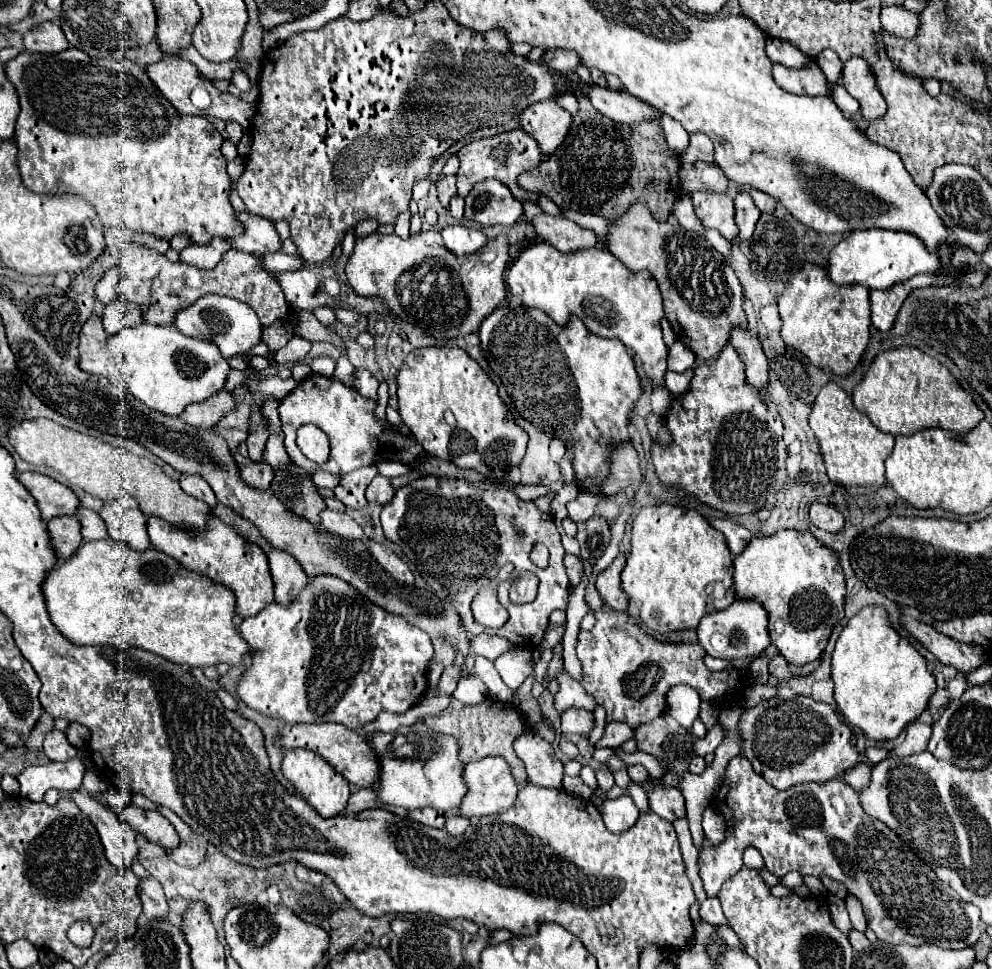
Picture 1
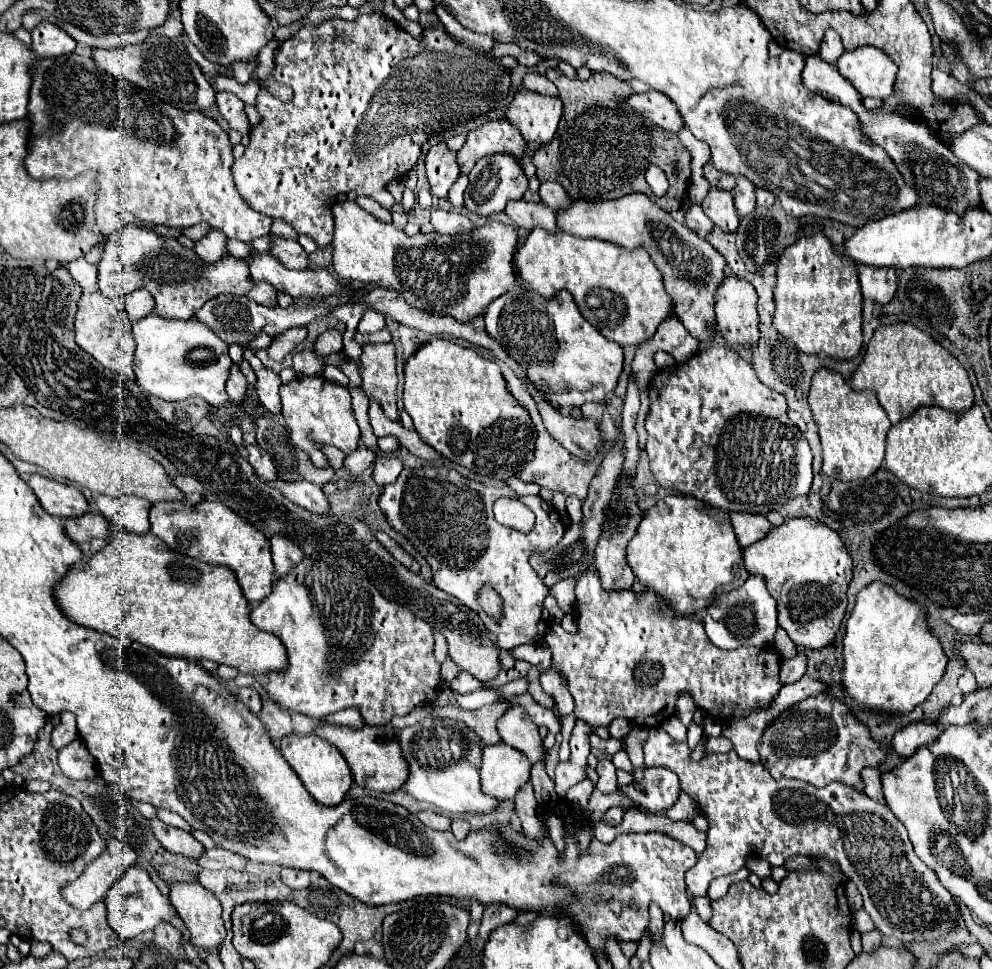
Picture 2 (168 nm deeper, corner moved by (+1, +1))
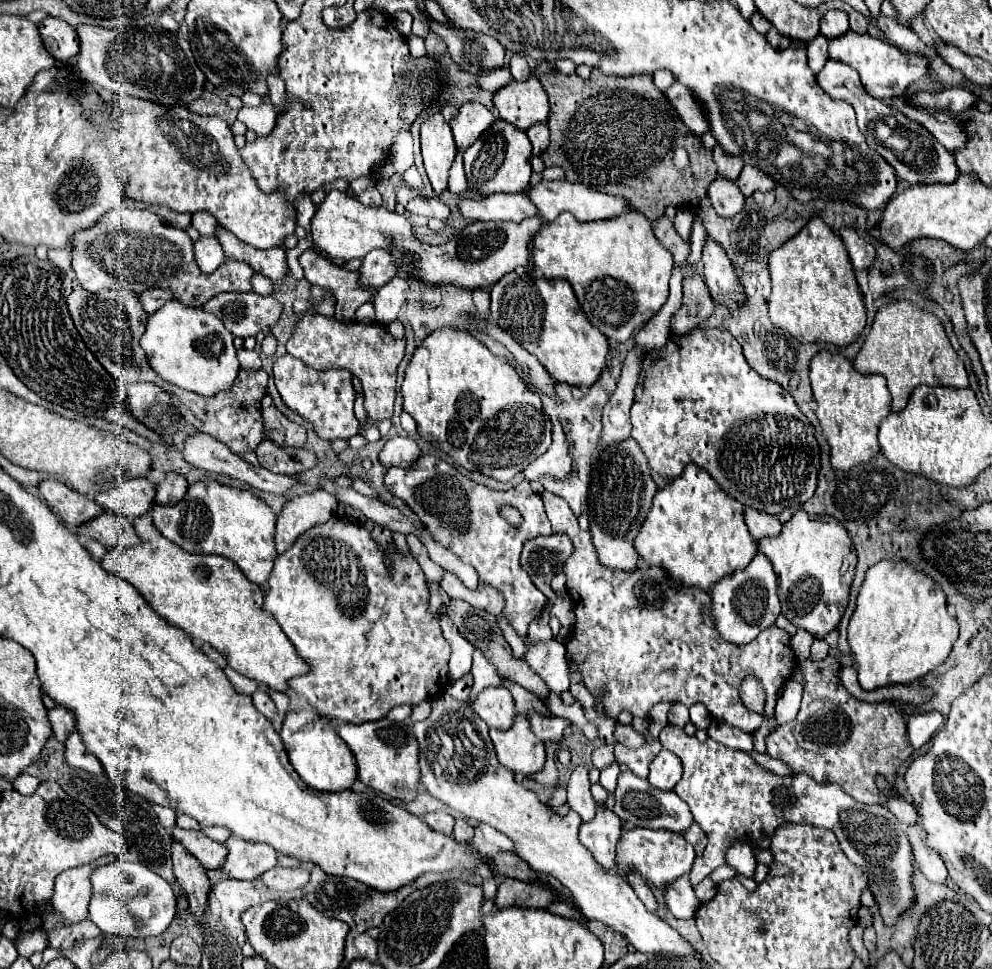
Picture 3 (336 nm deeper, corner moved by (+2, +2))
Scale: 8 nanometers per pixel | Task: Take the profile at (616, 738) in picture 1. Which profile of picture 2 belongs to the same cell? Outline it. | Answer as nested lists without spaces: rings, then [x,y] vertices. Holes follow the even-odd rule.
[[[661,726],[651,728],[651,736],[645,744],[645,764],[671,768],[681,780],[681,790],[699,804],[701,814],[709,822],[707,848],[699,854],[697,864],[685,874],[687,890],[693,896],[705,896],[711,880],[741,870],[749,854],[765,858],[771,866],[783,866],[783,862],[793,854],[811,854],[831,858],[843,868],[843,872],[847,872],[849,880],[857,884],[863,896],[863,908],[881,934],[895,936],[897,940],[907,944],[913,940],[937,940],[949,928],[953,928],[951,916],[957,912],[953,896],[941,886],[937,874],[917,858],[907,838],[907,830],[895,818],[895,814],[885,804],[871,800],[867,794],[859,794],[839,782],[827,784],[823,788],[815,788],[801,780],[789,778],[781,778],[777,782],[767,772],[767,768],[763,768],[763,764],[747,762],[735,752],[705,754],[699,762],[691,762],[691,748],[687,746],[687,742],[677,742]]]

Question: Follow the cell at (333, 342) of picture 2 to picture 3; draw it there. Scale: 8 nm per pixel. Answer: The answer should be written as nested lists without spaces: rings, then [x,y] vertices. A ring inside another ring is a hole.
[[[312,249],[304,251],[298,261],[310,283],[334,291],[334,319],[338,319],[338,323],[350,323],[350,319],[354,319],[356,309],[372,299],[372,291],[358,287],[358,271],[346,271],[342,267],[336,267]]]

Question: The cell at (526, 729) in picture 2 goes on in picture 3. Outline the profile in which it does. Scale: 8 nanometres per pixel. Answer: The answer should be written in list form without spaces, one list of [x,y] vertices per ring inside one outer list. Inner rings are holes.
[[[490,687],[484,689],[472,709],[480,715],[480,719],[498,731],[506,731],[510,723],[514,723],[518,711],[514,707],[512,693],[506,687]]]

